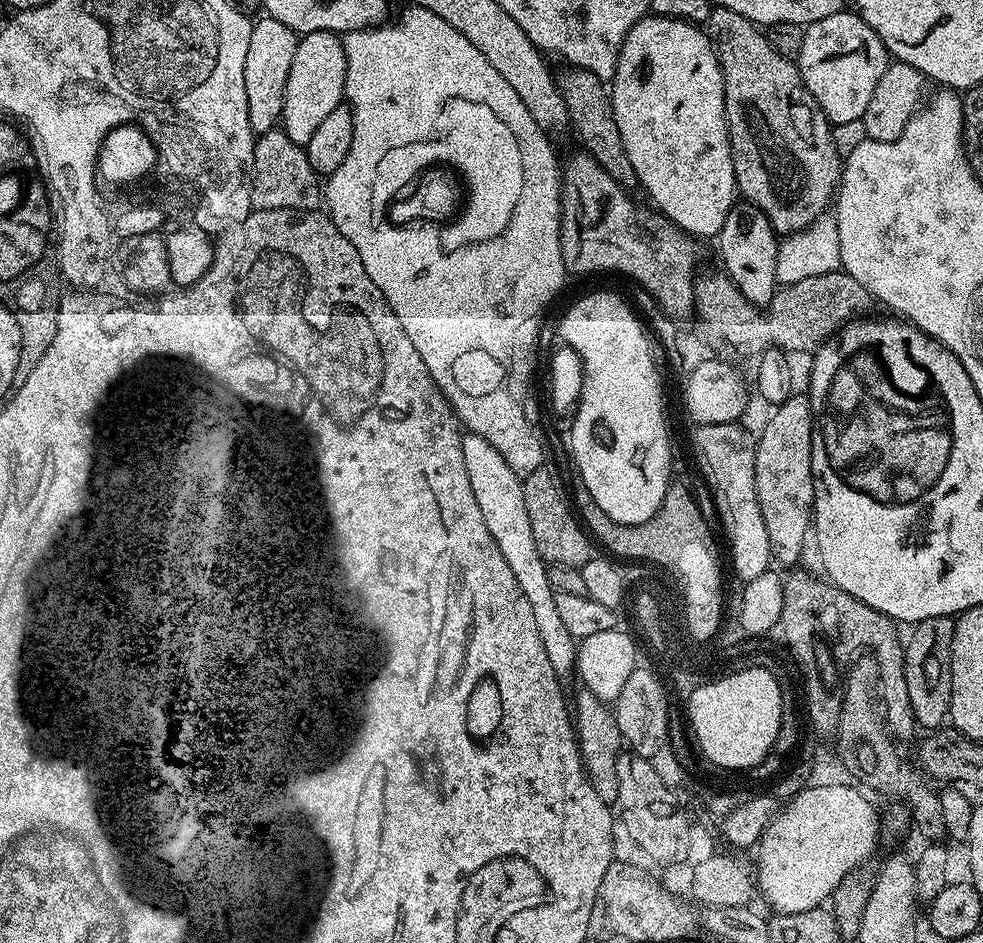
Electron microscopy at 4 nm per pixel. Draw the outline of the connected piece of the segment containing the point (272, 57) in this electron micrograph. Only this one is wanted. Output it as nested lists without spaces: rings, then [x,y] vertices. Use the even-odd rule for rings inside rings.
[[[267,14],[261,15],[261,20],[258,19],[252,25],[252,33],[250,34],[250,46],[246,46],[246,66],[242,66],[242,78],[246,78],[246,114],[250,118],[250,126],[253,133],[263,134],[271,132],[281,123],[284,114],[284,99],[286,98],[286,78],[290,78],[290,66],[294,63],[294,50],[296,49],[296,42],[298,33],[290,30],[290,26],[286,26],[282,22],[278,22],[274,17]]]

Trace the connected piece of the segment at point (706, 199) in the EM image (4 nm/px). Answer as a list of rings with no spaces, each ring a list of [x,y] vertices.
[[[655,14],[645,16],[632,27],[630,34],[626,34],[626,38],[622,42],[622,50],[618,54],[618,66],[610,81],[610,91],[614,106],[614,118],[618,122],[618,134],[622,134],[622,146],[626,146],[626,155],[630,158],[630,166],[634,166],[634,174],[639,187],[641,189],[644,187],[648,191],[649,198],[657,204],[655,207],[667,220],[672,221],[677,228],[687,232],[689,236],[716,238],[737,199],[738,189],[732,165],[732,151],[728,141],[728,123],[724,117],[724,79],[720,69],[720,60],[716,56],[716,49],[712,47],[711,40],[708,39],[707,31],[703,27],[688,23],[686,20],[675,20],[669,16]]]

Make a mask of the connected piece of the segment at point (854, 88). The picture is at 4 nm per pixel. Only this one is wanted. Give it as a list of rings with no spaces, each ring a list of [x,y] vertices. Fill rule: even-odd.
[[[854,10],[835,12],[804,29],[798,57],[800,77],[833,126],[863,120],[866,106],[870,106],[870,98],[874,98],[874,89],[882,82],[889,63],[888,47]]]

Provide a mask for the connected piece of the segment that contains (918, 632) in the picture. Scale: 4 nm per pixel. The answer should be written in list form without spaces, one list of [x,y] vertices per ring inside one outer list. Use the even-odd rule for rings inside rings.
[[[950,616],[926,618],[919,620],[906,636],[904,644],[904,670],[907,693],[910,694],[910,704],[917,725],[921,729],[936,730],[949,719],[950,694],[950,658],[952,657],[952,635],[955,619]]]

